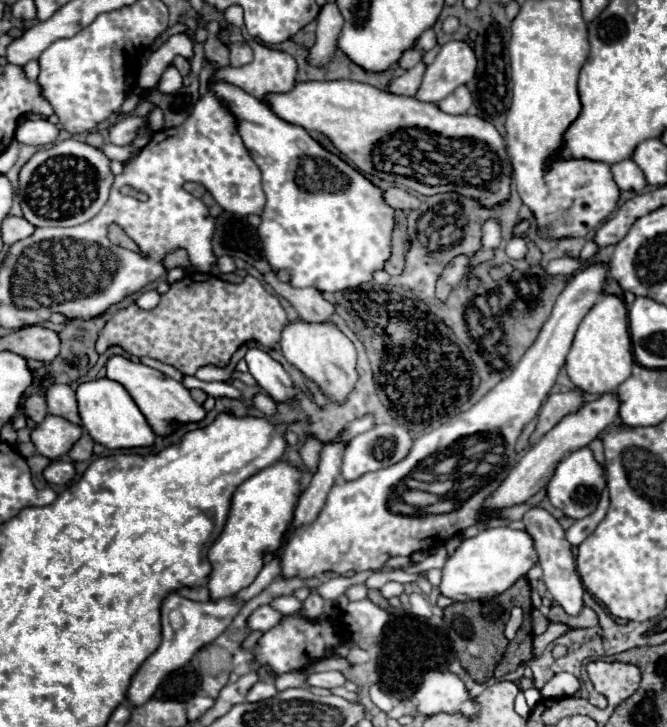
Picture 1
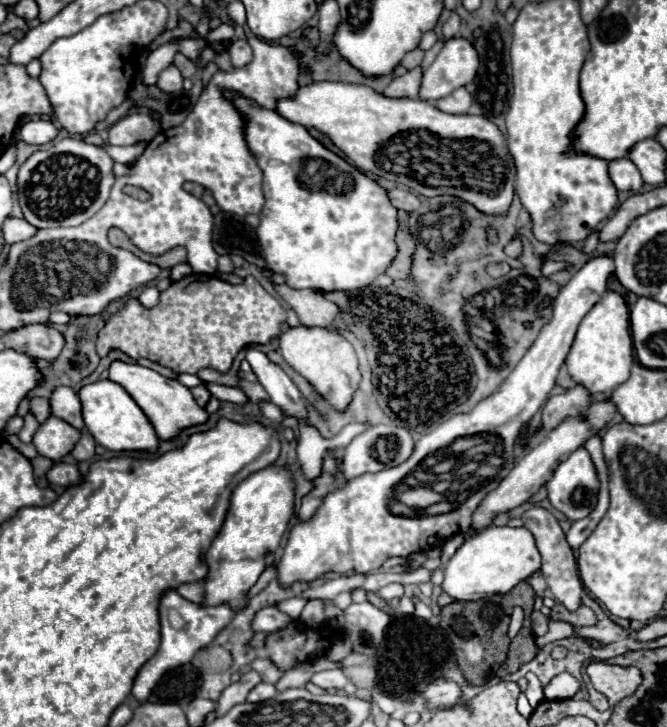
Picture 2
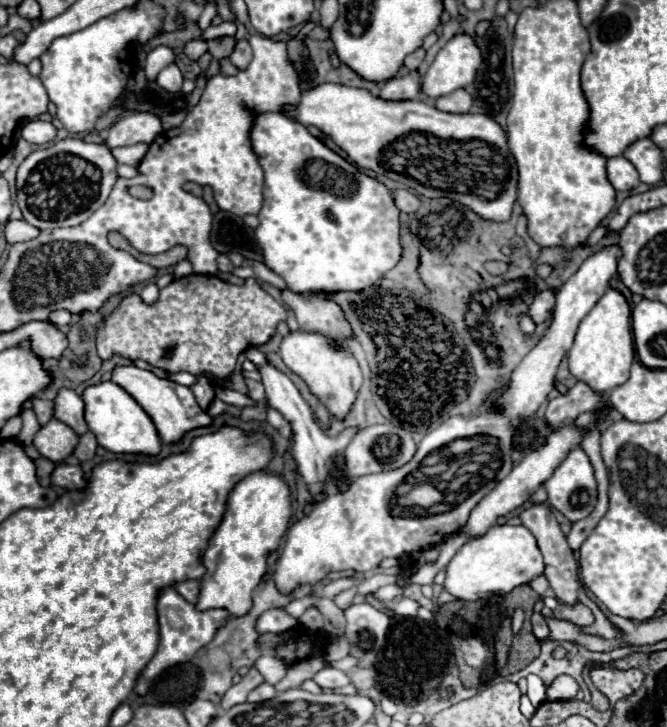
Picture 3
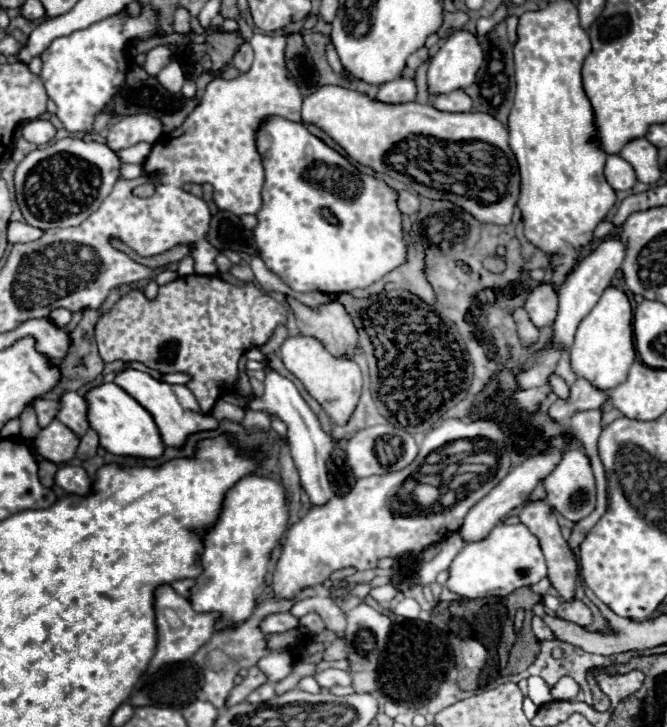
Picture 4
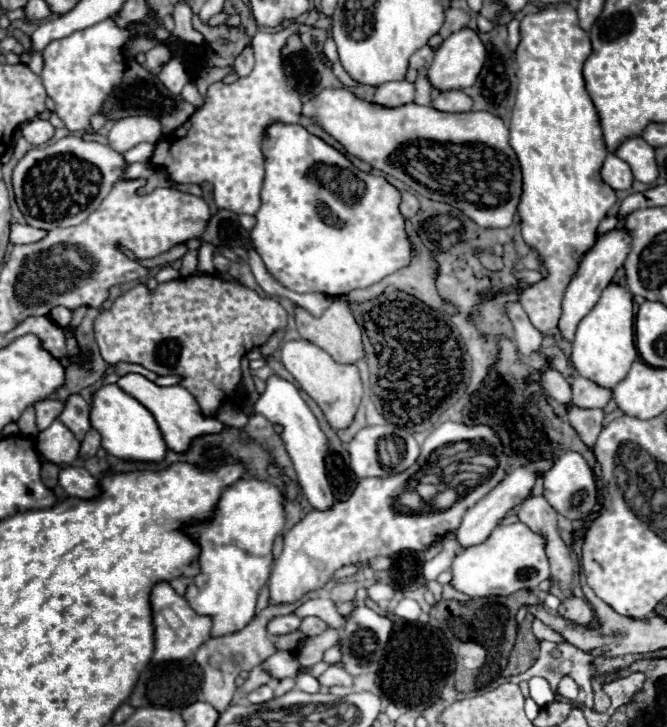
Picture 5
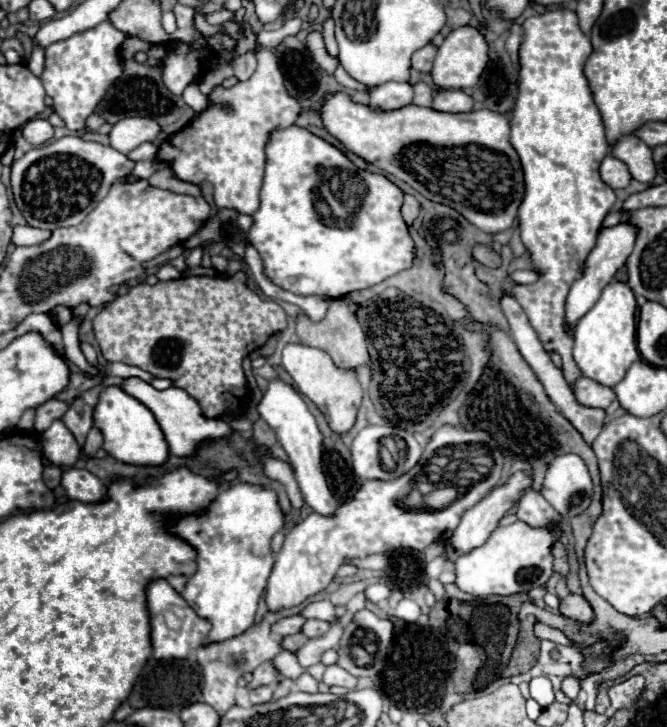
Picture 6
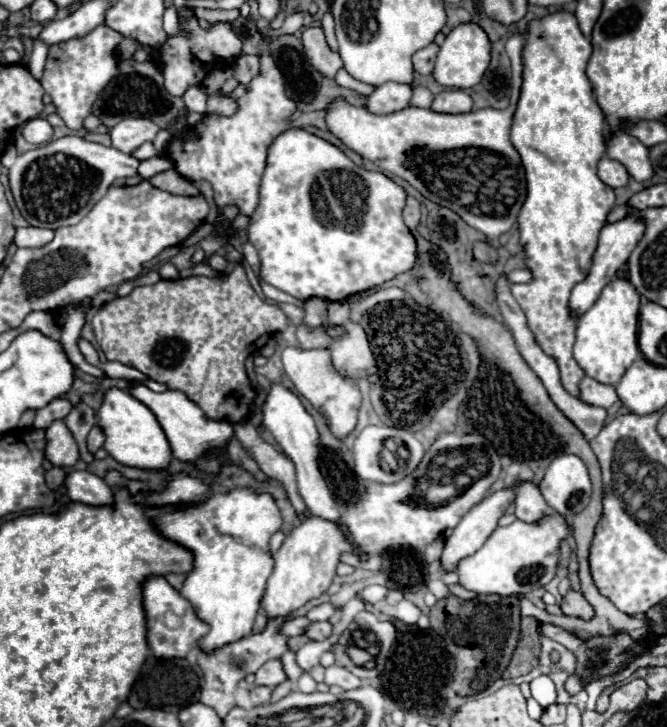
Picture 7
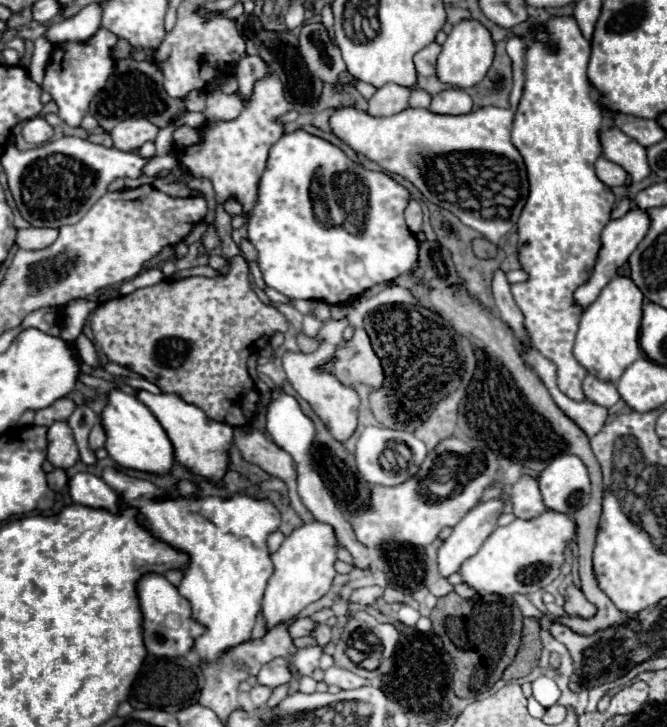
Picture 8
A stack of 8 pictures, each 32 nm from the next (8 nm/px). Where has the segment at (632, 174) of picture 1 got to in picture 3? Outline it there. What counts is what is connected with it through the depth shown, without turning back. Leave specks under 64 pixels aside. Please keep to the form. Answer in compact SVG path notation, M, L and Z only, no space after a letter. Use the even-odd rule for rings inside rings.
M622 156L608 158L606 174L608 174L610 184L612 184L616 190L632 190L632 188L636 188L638 182L640 182L636 168L634 168L626 158L622 158Z

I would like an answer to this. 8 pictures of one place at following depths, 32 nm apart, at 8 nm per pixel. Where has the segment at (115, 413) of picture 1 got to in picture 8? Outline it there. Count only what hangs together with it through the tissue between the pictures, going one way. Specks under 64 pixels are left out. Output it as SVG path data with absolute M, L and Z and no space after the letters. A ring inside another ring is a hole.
M112 390L108 406L102 412L102 426L106 430L106 450L122 466L148 474L168 474L174 466L174 446L156 420L156 416L134 396L122 390Z

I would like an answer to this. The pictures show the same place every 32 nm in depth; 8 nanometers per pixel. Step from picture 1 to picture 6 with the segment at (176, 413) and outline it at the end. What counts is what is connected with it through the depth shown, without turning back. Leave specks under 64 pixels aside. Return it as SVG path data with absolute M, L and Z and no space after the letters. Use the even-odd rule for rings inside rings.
M128 378L128 380L124 380L122 388L124 388L130 396L134 396L136 400L140 400L146 408L150 408L150 412L156 416L156 420L158 420L158 424L160 424L160 428L162 428L162 432L164 432L164 436L166 436L166 442L168 442L168 446L170 446L170 452L172 452L174 456L178 456L178 458L192 458L192 456L198 452L198 448L200 448L202 442L212 440L212 438L222 440L222 438L228 438L230 432L232 432L230 424L226 424L224 420L206 418L204 412L202 412L200 406L198 406L198 402L192 400L192 398L190 398L184 390L180 390L180 388L174 388L174 386L172 386L172 388L168 388L168 390L158 392L158 390L154 390L148 382L144 382L144 380L140 380L140 378Z

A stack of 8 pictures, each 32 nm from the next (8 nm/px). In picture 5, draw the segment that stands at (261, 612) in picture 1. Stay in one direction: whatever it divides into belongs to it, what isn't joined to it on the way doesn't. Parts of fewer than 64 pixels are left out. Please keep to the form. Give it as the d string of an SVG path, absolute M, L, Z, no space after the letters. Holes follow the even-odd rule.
M288 614L288 616L280 616L280 618L274 618L270 624L268 624L268 632L272 634L290 634L290 632L296 632L302 624L302 618L296 616L296 614Z

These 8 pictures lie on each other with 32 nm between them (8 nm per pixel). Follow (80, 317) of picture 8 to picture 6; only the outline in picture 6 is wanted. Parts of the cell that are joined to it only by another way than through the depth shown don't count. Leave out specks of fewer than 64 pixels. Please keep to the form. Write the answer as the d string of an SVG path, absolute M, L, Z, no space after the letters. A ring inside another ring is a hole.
M72 316L70 322L60 328L60 330L62 330L62 342L64 342L64 356L66 356L66 360L68 360L74 368L78 368L78 370L82 370L82 372L86 372L86 374L90 374L90 376L96 376L100 370L95 366L90 366L90 364L86 362L82 350L80 350L80 340L78 340L80 324L82 324L82 320L76 318L76 316Z

